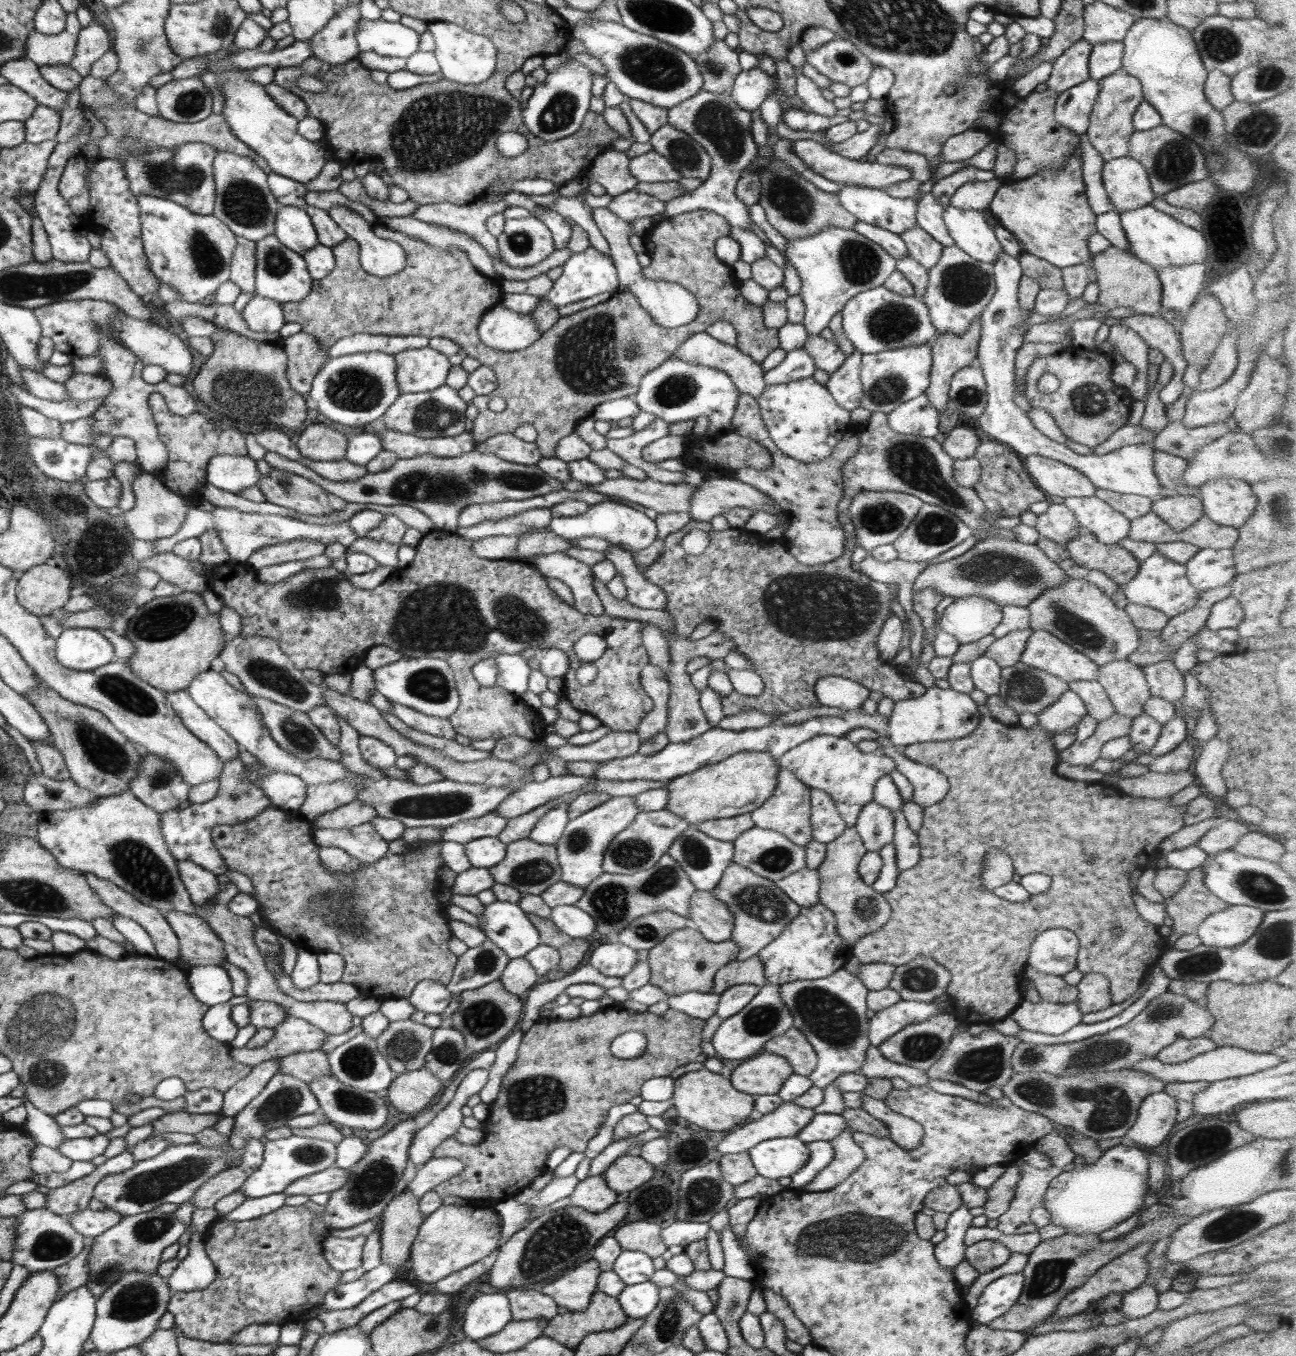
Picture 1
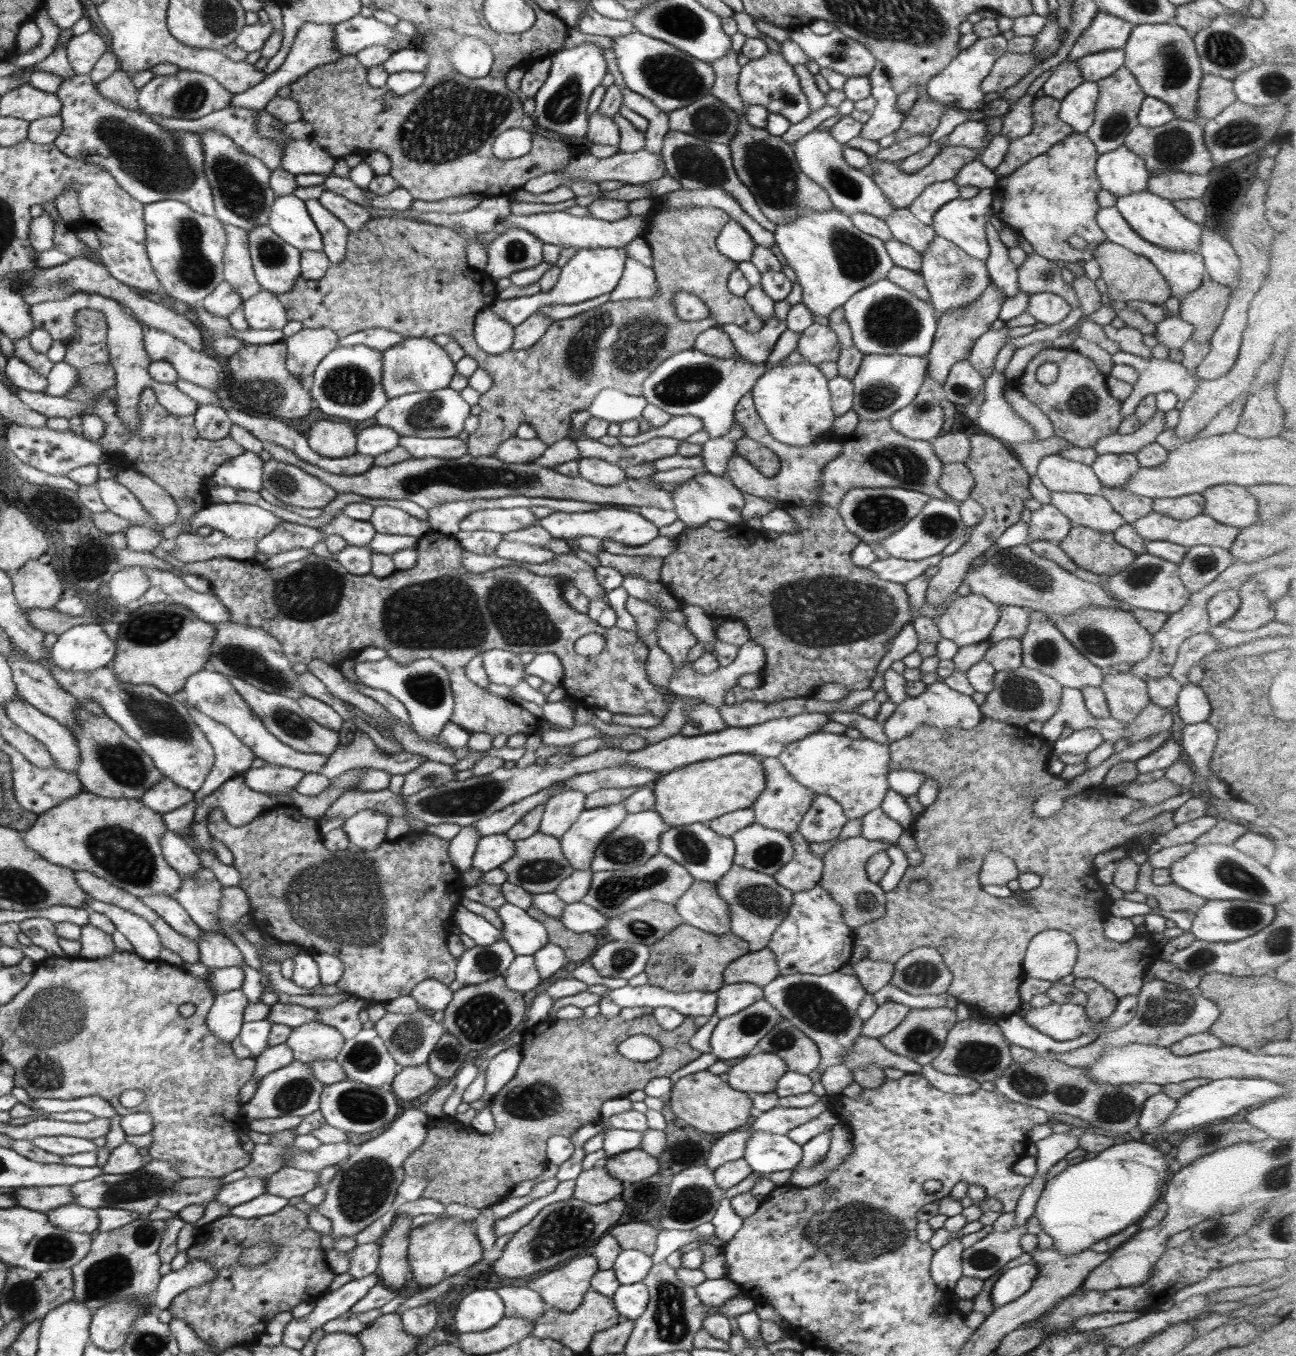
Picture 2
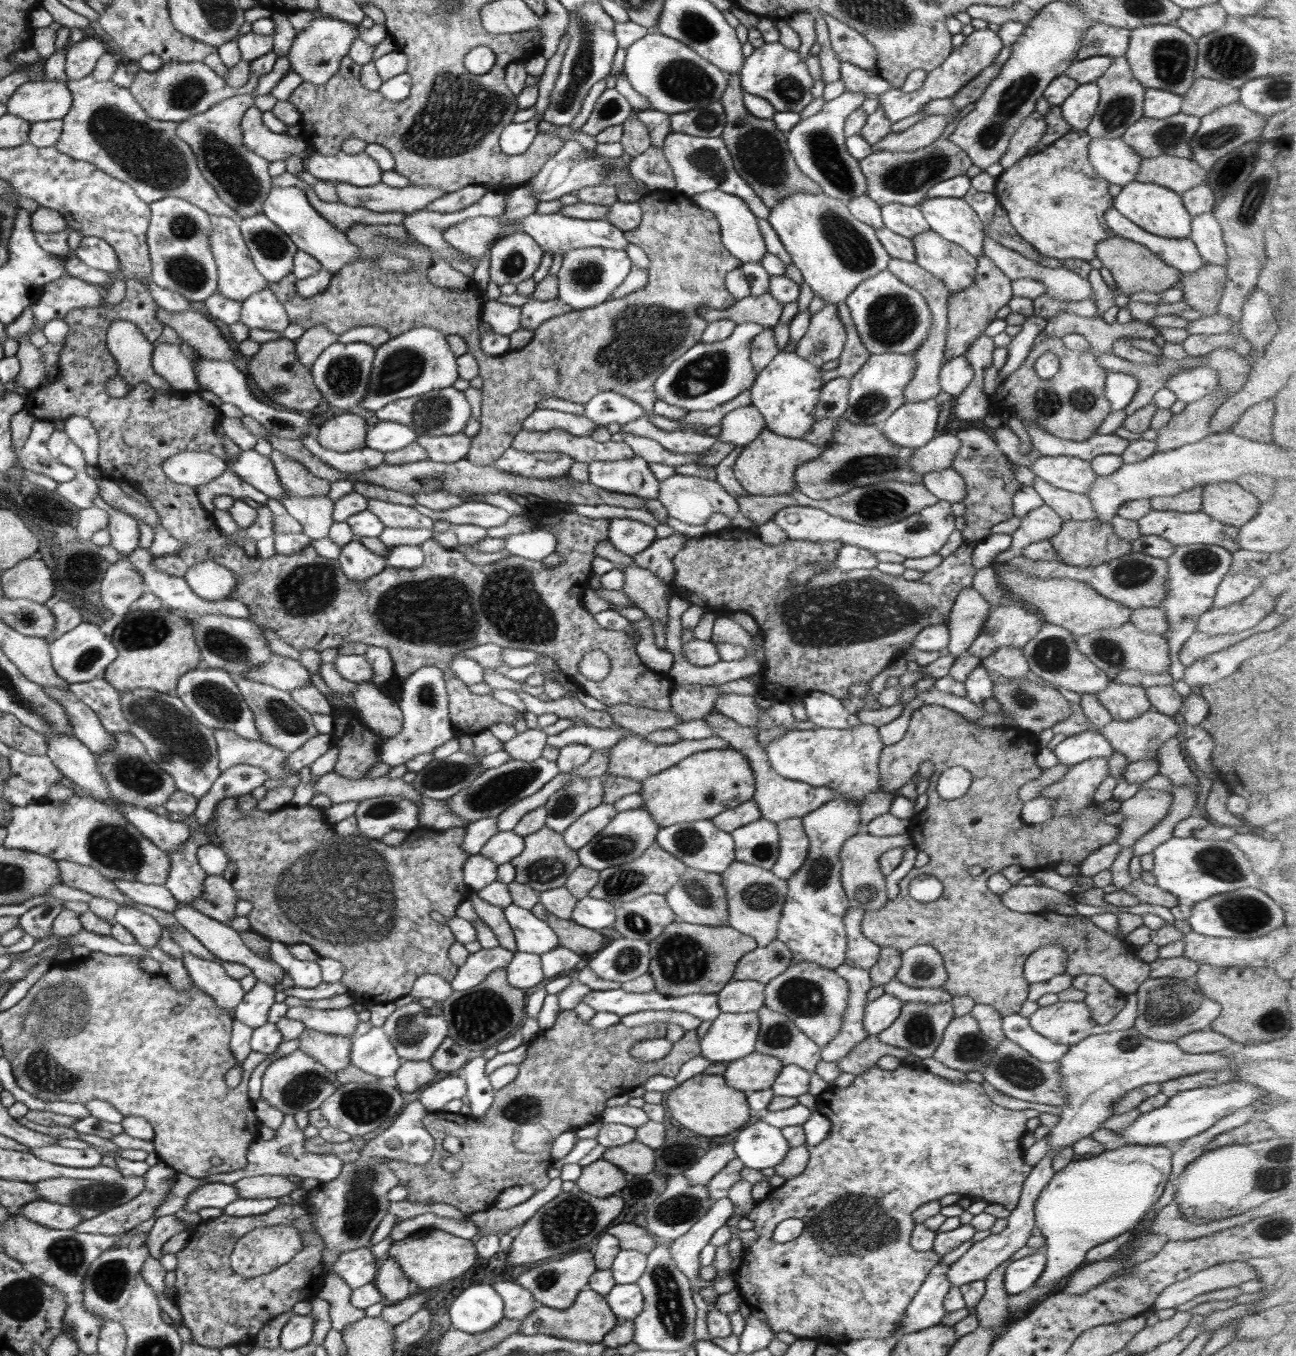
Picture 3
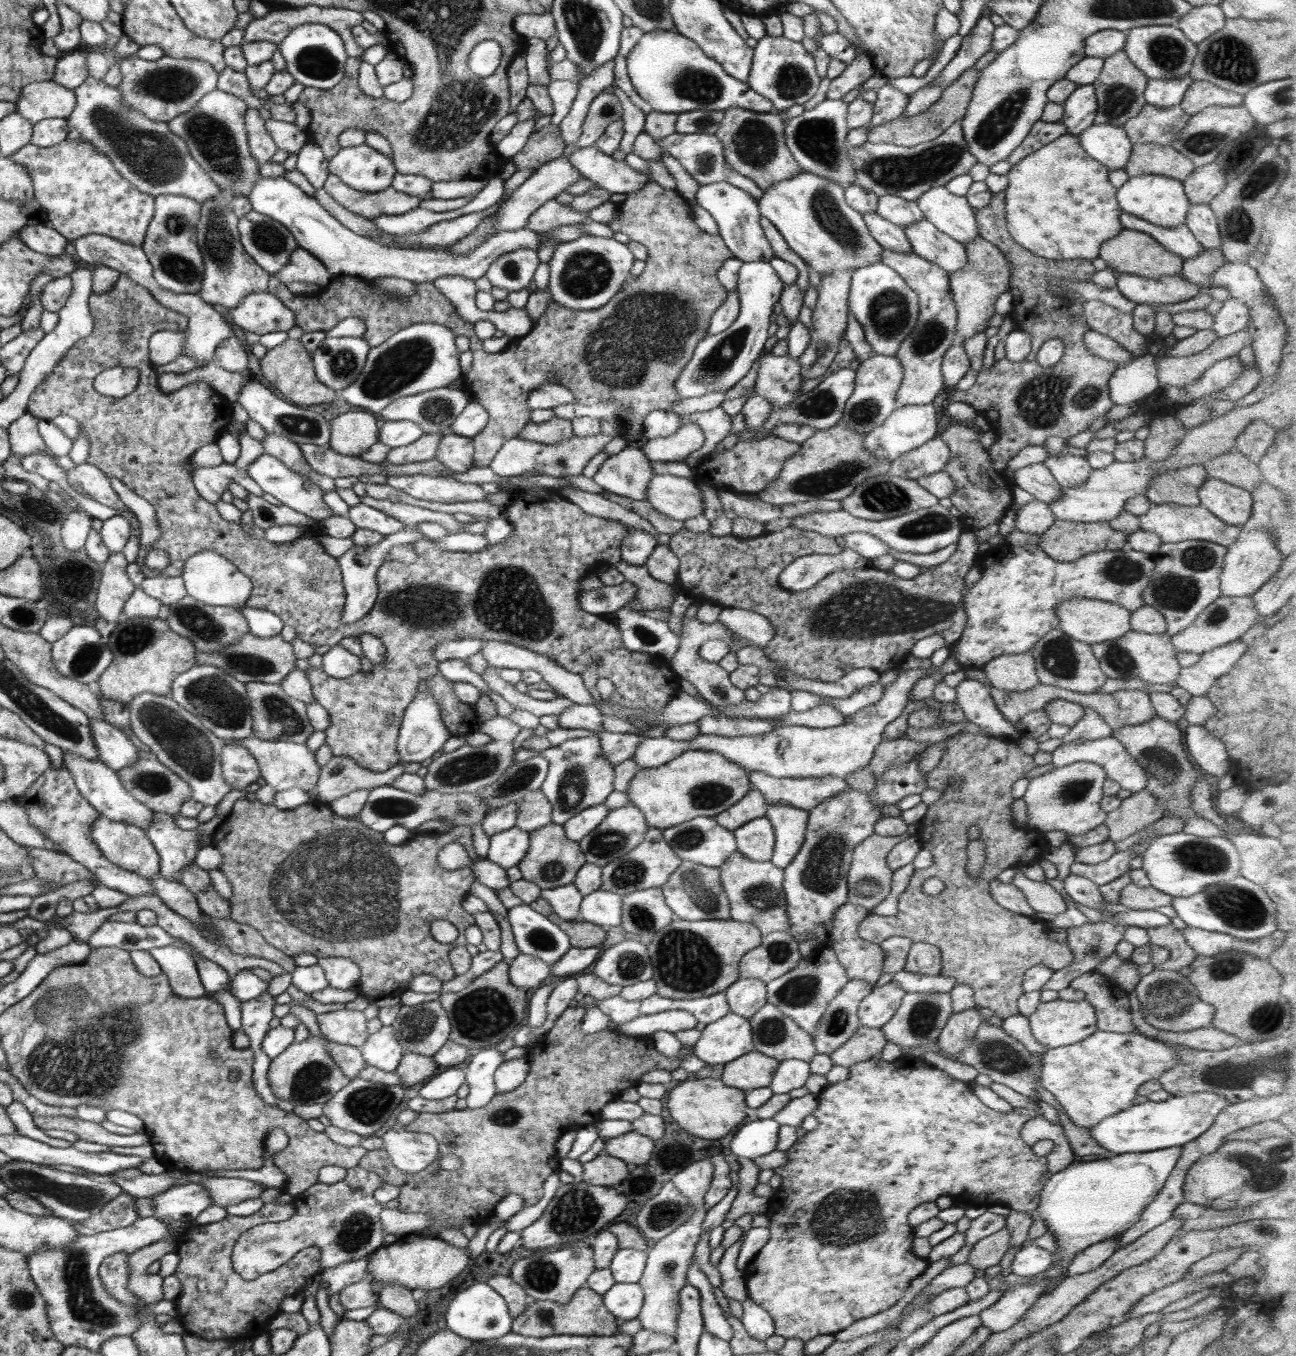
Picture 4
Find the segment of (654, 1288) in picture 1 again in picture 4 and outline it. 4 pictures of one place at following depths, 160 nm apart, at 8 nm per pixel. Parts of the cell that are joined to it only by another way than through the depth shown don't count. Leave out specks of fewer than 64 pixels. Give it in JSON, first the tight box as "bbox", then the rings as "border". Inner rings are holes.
{"bbox":[603,1283,644,1319],"border":[[[616,1283],[603,1295],[606,1310],[617,1319],[636,1319],[644,1302],[644,1293],[638,1283]]]}

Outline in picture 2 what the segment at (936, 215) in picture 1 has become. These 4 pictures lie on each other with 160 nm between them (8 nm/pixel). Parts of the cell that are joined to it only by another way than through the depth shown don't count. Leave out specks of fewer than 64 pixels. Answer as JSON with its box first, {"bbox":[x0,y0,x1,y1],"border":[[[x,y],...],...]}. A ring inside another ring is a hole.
{"bbox":[910,180,959,227],"border":[[[952,180],[929,184],[910,204],[910,212],[924,225],[932,227],[933,214],[943,204],[958,199],[959,188]]]}

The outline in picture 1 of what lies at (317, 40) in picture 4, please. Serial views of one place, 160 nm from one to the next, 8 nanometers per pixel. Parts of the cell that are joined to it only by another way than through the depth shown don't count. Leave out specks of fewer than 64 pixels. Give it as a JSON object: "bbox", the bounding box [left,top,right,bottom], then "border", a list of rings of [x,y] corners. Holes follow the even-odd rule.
{"bbox":[356,17,422,58],"border":[[[359,17],[356,38],[359,50],[375,52],[380,56],[408,58],[421,48],[422,40],[418,32],[406,28],[400,22],[367,20]]]}

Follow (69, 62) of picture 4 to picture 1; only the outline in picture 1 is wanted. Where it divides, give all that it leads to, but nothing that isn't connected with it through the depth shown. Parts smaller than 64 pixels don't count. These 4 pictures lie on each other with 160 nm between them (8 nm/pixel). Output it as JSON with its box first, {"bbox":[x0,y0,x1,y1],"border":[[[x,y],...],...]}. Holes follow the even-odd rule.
{"bbox":[69,19,110,78],"border":[[[96,19],[90,26],[81,28],[78,35],[76,52],[73,54],[69,65],[76,72],[79,72],[82,78],[88,76],[94,62],[106,51],[110,50],[108,35],[105,28],[100,26]]]}

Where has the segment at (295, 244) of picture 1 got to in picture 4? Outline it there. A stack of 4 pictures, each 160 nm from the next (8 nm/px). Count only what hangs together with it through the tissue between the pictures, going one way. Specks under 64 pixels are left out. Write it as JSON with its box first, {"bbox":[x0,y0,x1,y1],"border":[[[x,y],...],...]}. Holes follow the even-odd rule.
{"bbox":[247,176,584,283],"border":[[[260,176],[247,197],[256,212],[286,227],[296,239],[299,248],[308,251],[320,260],[328,272],[332,273],[333,278],[341,274],[360,277],[368,281],[393,277],[419,283],[432,282],[440,276],[464,276],[464,278],[478,280],[485,277],[488,268],[502,254],[522,250],[522,248],[538,252],[544,238],[562,243],[572,242],[584,236],[584,223],[562,225],[562,227],[554,228],[550,235],[536,234],[524,226],[516,231],[499,232],[493,235],[464,257],[456,253],[426,249],[390,248],[388,245],[374,242],[370,237],[354,234],[349,228],[342,226],[323,206],[320,206],[314,197],[308,196],[296,184],[292,184],[284,177],[262,178]]]}

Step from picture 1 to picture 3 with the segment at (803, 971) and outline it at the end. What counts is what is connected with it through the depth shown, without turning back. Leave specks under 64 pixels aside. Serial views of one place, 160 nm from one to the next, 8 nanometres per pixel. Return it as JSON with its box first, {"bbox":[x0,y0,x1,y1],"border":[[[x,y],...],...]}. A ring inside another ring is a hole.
{"bbox":[776,797,860,969],"border":[[[838,797],[801,817],[809,840],[808,855],[802,868],[786,880],[788,894],[776,935],[776,939],[791,950],[791,963],[815,962],[830,969],[845,963],[847,936],[843,918],[850,903],[841,883],[842,861],[839,856],[846,840],[860,833],[859,807],[850,800]]]}

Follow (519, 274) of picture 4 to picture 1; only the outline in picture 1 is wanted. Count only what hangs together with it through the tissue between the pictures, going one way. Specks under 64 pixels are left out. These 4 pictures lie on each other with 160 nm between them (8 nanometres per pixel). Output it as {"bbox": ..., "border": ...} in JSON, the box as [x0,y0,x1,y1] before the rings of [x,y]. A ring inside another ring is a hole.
{"bbox":[497,215,555,268],"border":[[[534,215],[506,219],[497,245],[499,258],[518,268],[534,267],[555,252],[549,228]]]}

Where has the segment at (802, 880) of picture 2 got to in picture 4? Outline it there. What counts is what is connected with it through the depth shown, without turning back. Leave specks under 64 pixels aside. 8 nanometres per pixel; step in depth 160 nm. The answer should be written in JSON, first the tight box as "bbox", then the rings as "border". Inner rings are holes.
{"bbox":[765,802,809,869],"border":[[[773,802],[765,816],[770,819],[775,832],[775,846],[770,861],[774,866],[785,869],[804,843],[809,811]]]}

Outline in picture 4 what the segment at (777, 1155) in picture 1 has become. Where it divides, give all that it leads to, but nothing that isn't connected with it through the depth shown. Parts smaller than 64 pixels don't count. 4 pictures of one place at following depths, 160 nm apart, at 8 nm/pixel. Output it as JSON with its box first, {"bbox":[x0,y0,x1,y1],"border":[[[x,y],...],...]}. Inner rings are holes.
{"bbox":[730,1118,780,1160],"border":[[[773,1118],[750,1120],[734,1134],[730,1142],[732,1154],[754,1160],[774,1152],[777,1149],[780,1126]]]}

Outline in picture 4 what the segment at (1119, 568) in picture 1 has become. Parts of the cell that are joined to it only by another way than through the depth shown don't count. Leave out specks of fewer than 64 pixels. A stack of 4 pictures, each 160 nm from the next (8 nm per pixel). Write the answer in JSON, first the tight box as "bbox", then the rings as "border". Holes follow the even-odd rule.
{"bbox":[1039,519,1127,562],"border":[[[1055,519],[1054,524],[1040,535],[1039,547],[1054,560],[1072,562],[1096,550],[1120,550],[1127,543],[1125,532],[1113,529],[1109,521],[1070,522]]]}

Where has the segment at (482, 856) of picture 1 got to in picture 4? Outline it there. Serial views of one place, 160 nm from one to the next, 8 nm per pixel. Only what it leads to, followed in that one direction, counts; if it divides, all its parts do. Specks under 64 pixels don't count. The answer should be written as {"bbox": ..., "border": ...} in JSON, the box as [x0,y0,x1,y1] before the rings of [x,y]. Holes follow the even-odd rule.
{"bbox":[487,826,530,869],"border":[[[516,826],[493,834],[487,859],[505,869],[517,866],[528,853],[529,842],[530,833]]]}

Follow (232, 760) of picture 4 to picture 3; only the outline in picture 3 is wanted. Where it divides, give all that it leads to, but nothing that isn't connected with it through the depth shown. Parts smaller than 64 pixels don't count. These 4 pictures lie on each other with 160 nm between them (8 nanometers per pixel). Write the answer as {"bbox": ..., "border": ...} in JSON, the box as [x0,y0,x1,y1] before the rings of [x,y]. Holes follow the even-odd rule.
{"bbox":[195,764,268,825],"border":[[[238,764],[230,767],[212,784],[212,788],[198,799],[195,819],[199,825],[207,824],[215,812],[215,806],[224,798],[239,797],[264,785],[268,774],[258,766]]]}

